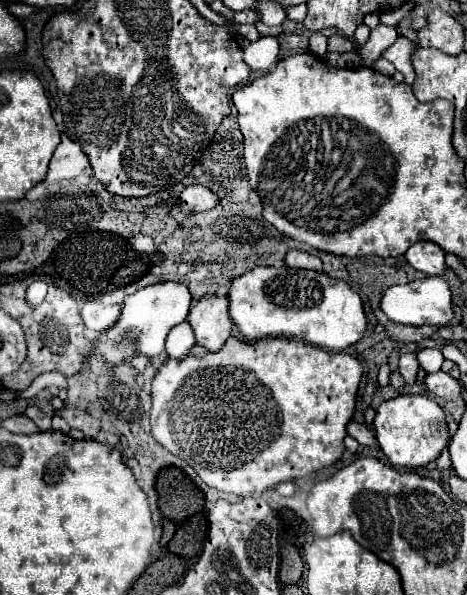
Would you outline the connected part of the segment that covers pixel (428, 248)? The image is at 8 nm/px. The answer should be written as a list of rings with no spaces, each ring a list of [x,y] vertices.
[[[431,241],[415,243],[413,247],[409,247],[405,257],[421,273],[441,275],[445,271],[445,251]]]

